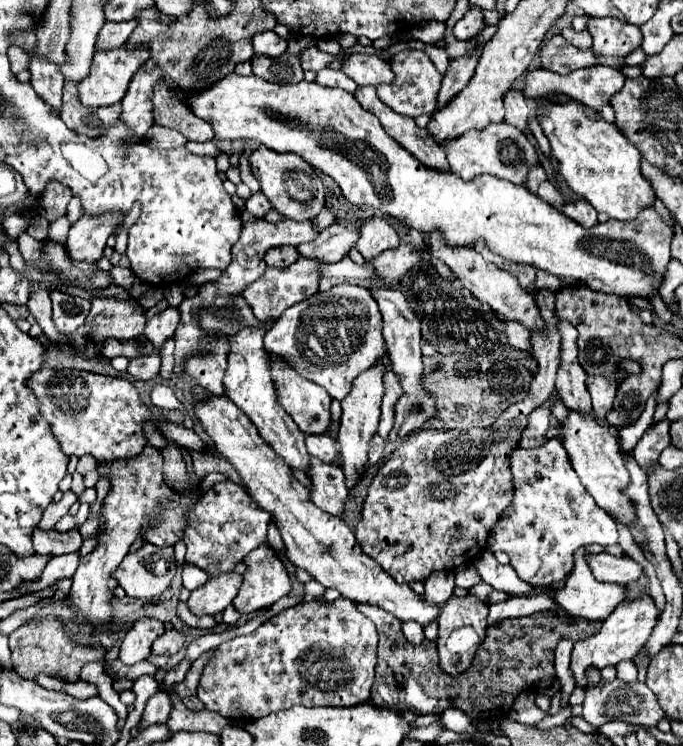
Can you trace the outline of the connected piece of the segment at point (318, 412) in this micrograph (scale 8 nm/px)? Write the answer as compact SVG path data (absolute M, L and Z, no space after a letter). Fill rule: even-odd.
M269 357L269 367L271 367L271 377L277 389L277 397L281 401L281 407L293 417L293 421L299 425L299 429L307 435L323 435L329 425L331 425L331 397L325 393L325 389L317 387L317 383L303 379L301 375L293 373L293 369L289 369L289 365L285 365L283 361L273 361Z

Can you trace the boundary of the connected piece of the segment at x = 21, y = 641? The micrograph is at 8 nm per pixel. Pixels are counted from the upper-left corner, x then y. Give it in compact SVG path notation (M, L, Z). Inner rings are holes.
M45 617L41 623L29 623L19 629L15 629L9 635L9 649L11 649L11 665L23 679L35 679L37 673L59 673L67 681L79 681L79 671L89 661L103 661L103 649L101 647L83 647L73 643L59 625L57 619Z

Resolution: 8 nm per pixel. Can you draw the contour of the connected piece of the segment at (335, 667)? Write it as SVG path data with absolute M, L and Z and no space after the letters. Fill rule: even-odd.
M345 597L335 601L303 601L291 609L281 611L257 631L241 637L233 637L215 647L213 657L207 661L197 697L205 703L205 709L221 713L227 719L249 721L259 719L275 711L291 709L293 705L335 705L353 707L369 701L375 663L377 663L377 629L375 625L357 611L357 605Z

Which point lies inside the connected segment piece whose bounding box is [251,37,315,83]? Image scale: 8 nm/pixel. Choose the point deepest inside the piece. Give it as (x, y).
(286, 69)

